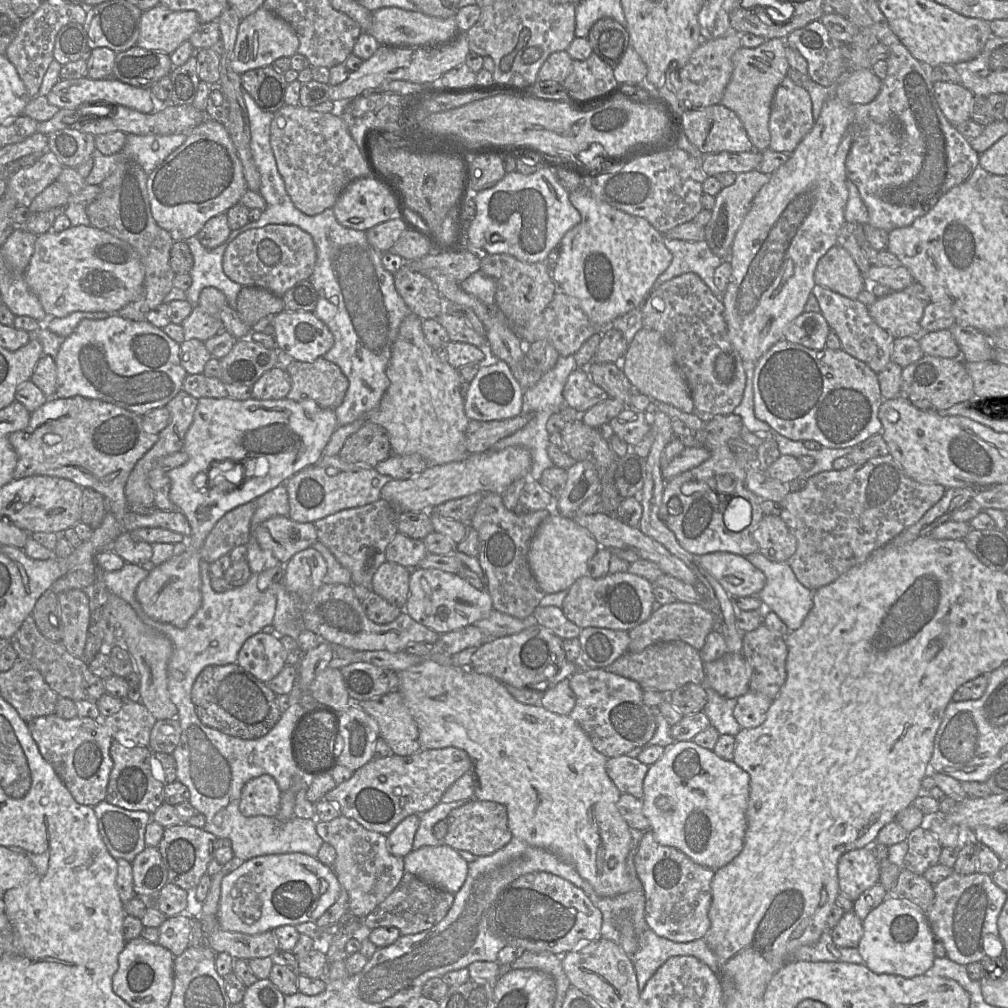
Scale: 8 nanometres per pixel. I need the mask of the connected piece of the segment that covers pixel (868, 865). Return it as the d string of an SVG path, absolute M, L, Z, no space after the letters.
M867 847L843 853L837 863L839 890L851 901L879 882L879 865Z

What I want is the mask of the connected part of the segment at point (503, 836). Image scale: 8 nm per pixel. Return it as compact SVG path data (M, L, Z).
M474 798L452 810L445 819L448 831L443 843L457 851L468 851L476 857L488 856L506 846L513 835L508 827L507 809L504 805Z

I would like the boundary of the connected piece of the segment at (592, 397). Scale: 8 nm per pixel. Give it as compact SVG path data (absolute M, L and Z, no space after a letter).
M577 368L568 376L563 388L565 404L584 413L609 397L606 391L596 385L586 368Z

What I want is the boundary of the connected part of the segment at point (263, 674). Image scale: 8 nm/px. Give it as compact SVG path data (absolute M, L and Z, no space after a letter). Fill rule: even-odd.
M261 631L244 642L236 664L267 683L285 667L285 650L280 639Z

